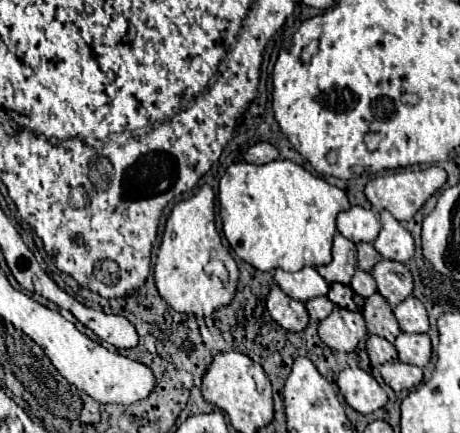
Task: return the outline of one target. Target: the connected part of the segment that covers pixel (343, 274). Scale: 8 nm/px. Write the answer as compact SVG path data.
M335 235L333 241L333 261L329 265L319 267L319 275L327 283L341 283L349 285L353 273L355 273L355 261L357 261L357 249L355 243L345 239L343 235Z

